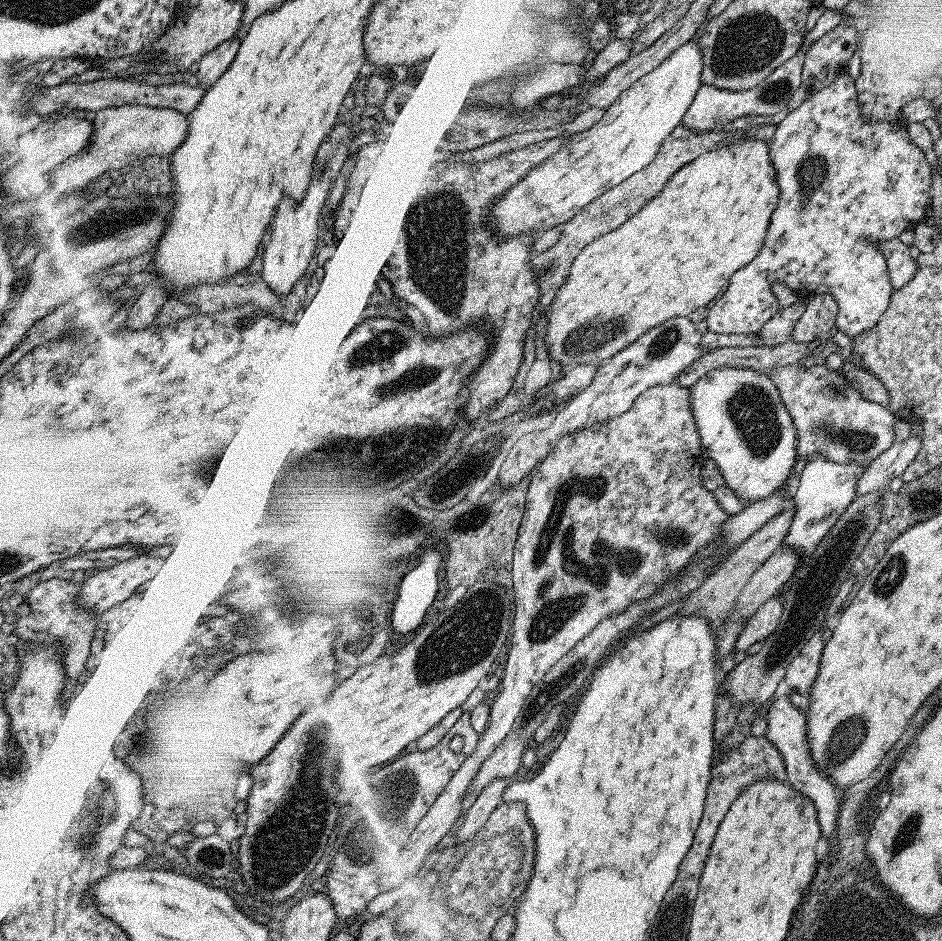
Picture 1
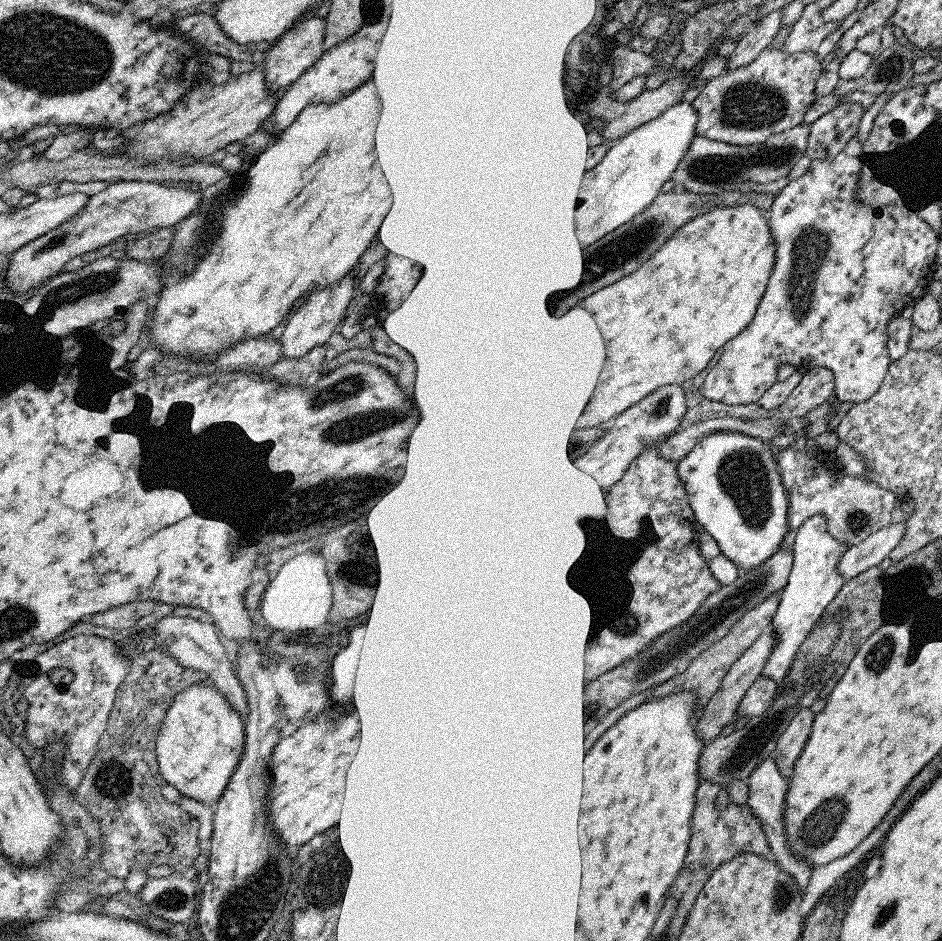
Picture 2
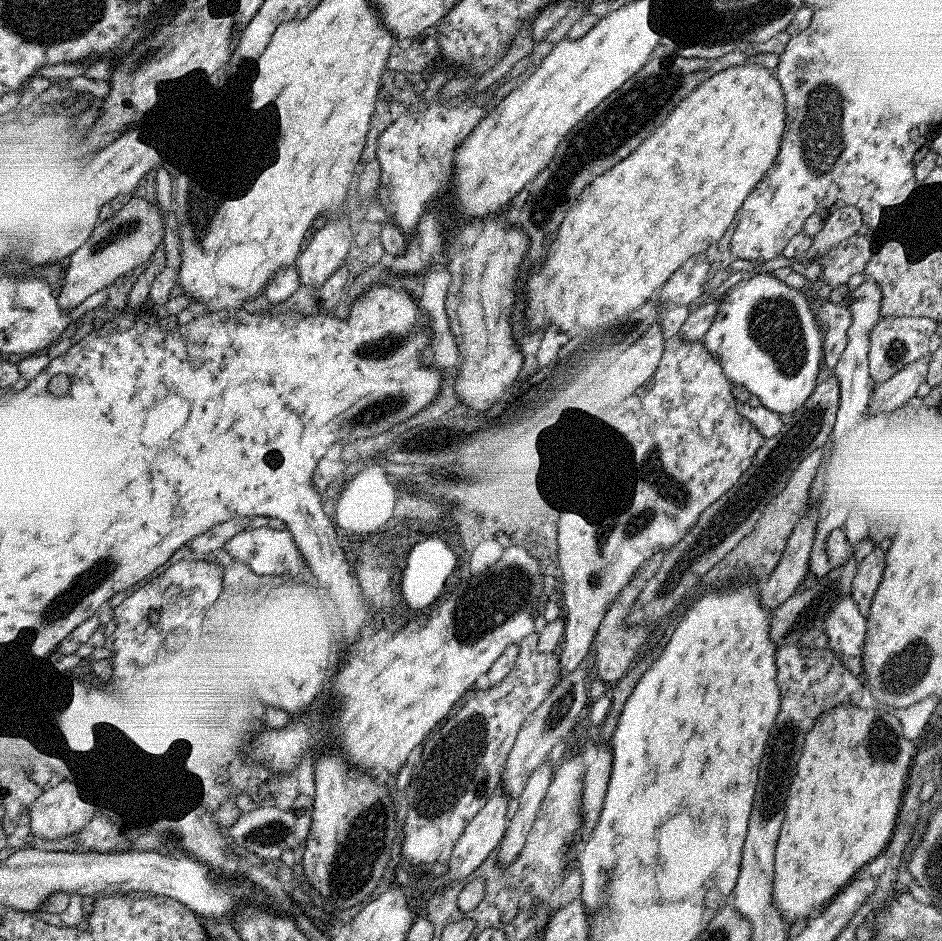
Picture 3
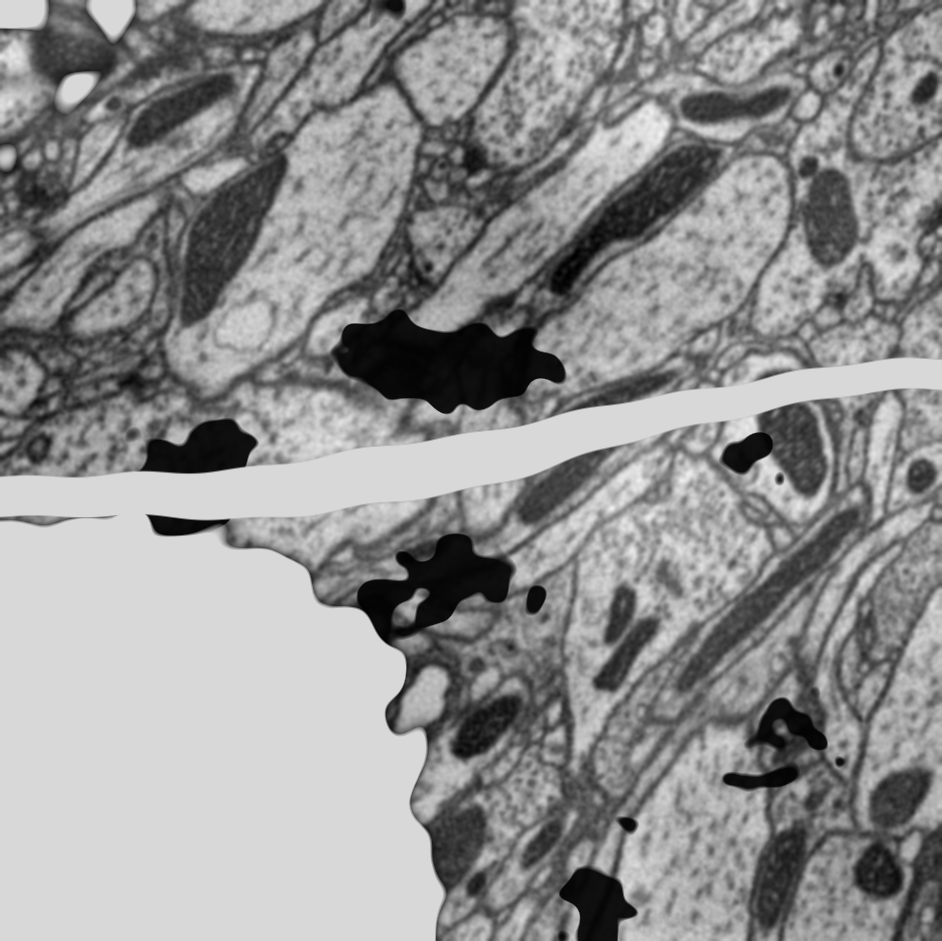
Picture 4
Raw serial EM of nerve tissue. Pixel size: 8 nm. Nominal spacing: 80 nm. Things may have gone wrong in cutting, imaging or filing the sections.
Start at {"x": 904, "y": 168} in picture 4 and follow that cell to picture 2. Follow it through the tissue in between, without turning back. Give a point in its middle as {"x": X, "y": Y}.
{"x": 842, "y": 270}

